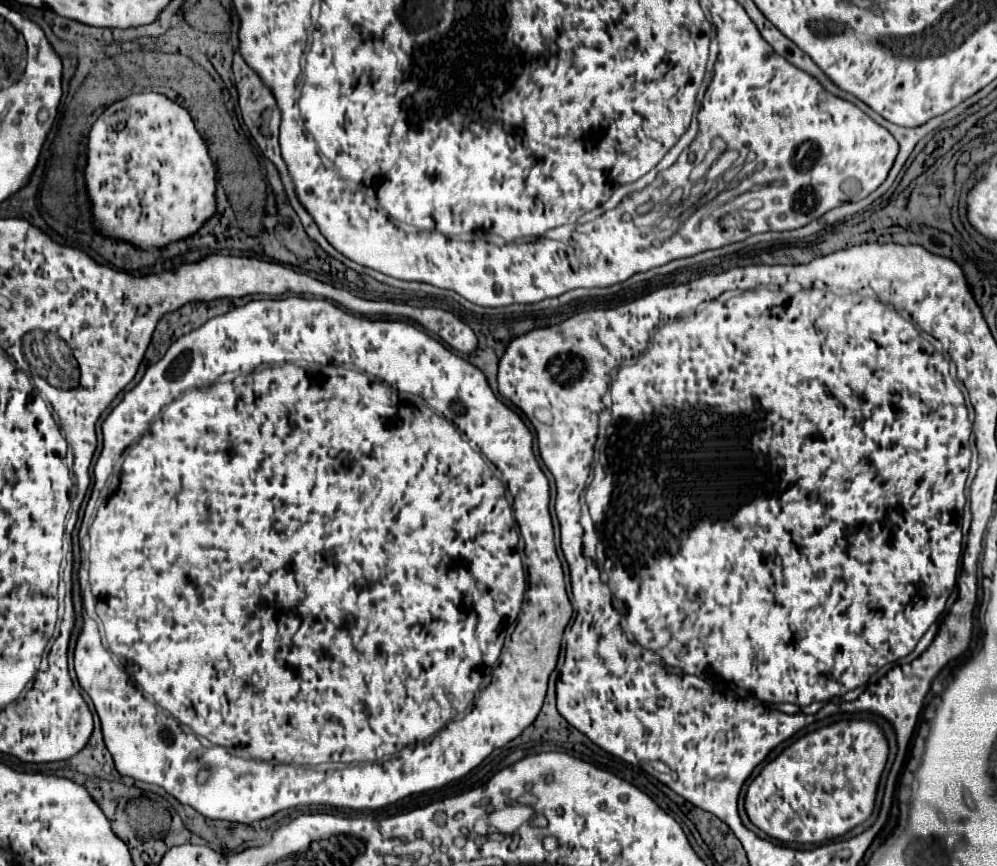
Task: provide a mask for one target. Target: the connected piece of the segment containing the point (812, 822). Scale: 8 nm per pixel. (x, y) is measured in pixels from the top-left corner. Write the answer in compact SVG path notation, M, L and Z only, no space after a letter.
M839 720L803 734L771 760L749 784L745 810L749 820L779 842L819 844L863 824L875 806L889 744L873 720Z

